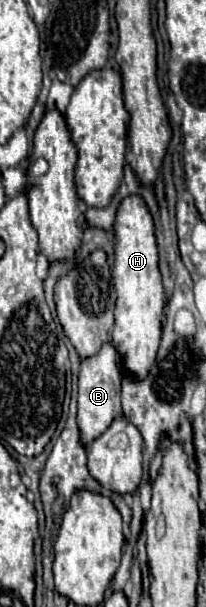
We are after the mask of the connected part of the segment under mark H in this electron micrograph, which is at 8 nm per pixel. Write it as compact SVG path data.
M132 194L126 196L116 212L114 220L114 238L116 238L116 254L114 254L114 288L116 288L116 328L112 332L112 342L116 344L120 356L124 358L124 368L136 376L144 378L150 366L156 360L158 344L160 344L160 318L166 302L166 292L162 284L162 274L158 268L158 242L156 242L156 226L154 218L146 206L146 202Z

